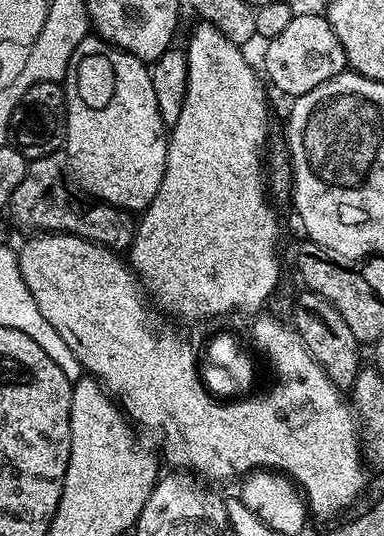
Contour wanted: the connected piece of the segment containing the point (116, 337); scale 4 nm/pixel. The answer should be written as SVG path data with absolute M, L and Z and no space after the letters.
M45 232L32 237L32 240L24 242L23 249L18 249L17 255L19 273L25 286L29 286L33 302L37 302L37 310L41 310L41 314L45 314L45 322L49 322L49 326L65 338L69 350L77 354L84 369L111 393L128 420L140 429L152 428L163 435L161 456L166 463L167 460L171 463L172 469L186 470L208 481L227 480L230 476L243 478L256 469L283 473L298 485L310 515L312 512L319 520L333 519L362 494L365 461L361 455L361 428L356 413L288 321L287 325L275 316L264 314L254 317L255 340L259 344L267 344L267 360L275 364L279 371L283 404L277 397L271 396L256 408L251 404L234 408L231 405L234 403L220 402L207 391L197 367L197 348L171 328L155 333L155 324L147 309L145 289L128 261L119 257L122 255L65 232Z

